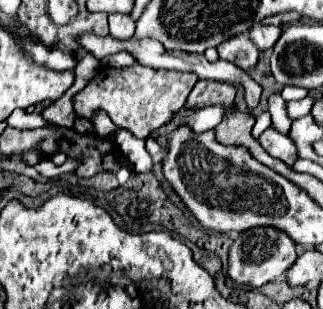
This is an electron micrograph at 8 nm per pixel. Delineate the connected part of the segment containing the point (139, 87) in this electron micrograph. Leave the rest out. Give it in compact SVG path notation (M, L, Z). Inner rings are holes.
M143 65L121 69L101 67L97 75L87 83L87 87L73 97L73 105L77 115L85 119L93 119L97 111L105 111L119 129L127 129L137 139L147 139L155 129L169 123L173 115L183 109L187 95L191 93L197 79L199 77L193 73L165 71Z

